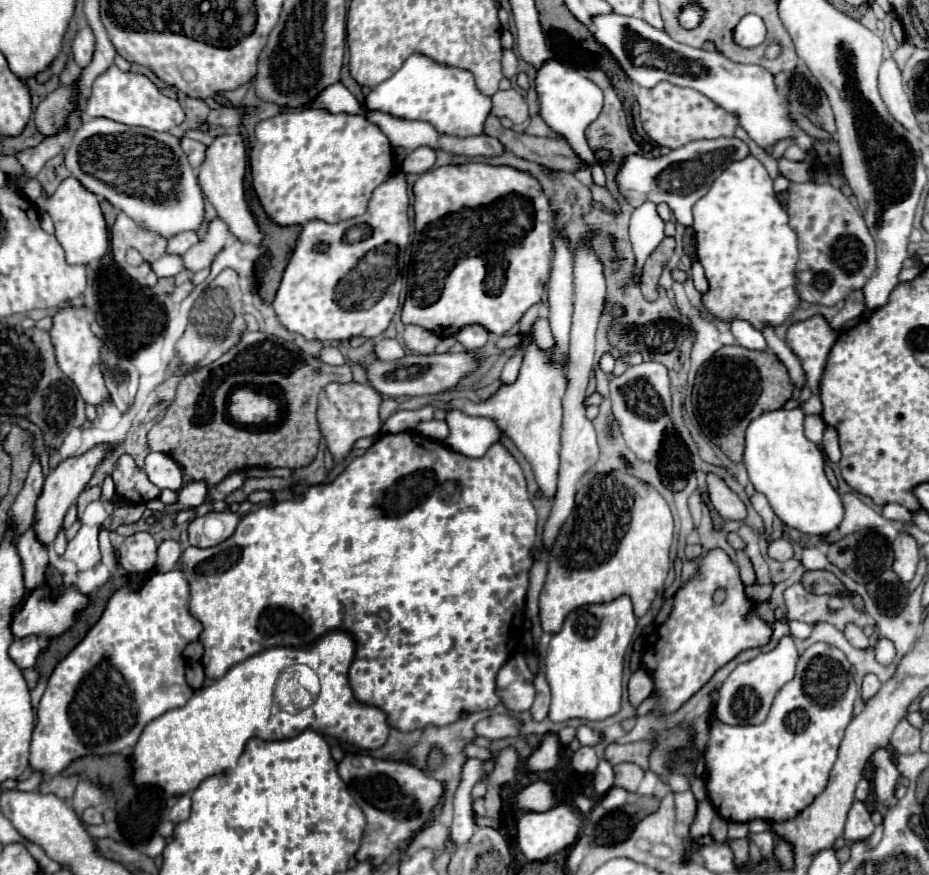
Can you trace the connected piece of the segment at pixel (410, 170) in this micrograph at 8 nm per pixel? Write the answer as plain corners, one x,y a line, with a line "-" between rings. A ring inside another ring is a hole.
417,148
409,152
403,160
403,172
405,174
423,174
431,170
435,164
435,150
433,148

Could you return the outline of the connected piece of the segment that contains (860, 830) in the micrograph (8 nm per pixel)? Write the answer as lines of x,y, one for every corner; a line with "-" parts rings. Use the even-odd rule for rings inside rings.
853,802
849,814
847,814
847,824
845,824
845,838
849,842
869,838
875,830
875,824
865,808
863,802

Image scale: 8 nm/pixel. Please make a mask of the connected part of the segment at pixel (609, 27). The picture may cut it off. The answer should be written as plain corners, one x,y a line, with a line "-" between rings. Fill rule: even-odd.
617,12
599,14
593,18
589,30
593,38
597,38
597,42
601,42
601,46
605,46
605,50
615,58
623,72
639,86
653,88
659,82
671,82
675,86
695,88
725,110
739,114
739,124
761,148
767,148
787,136
795,138
799,148
811,148
811,138
789,120
789,102
775,88
773,74
763,66
737,64
719,52
705,52
679,44
669,38
667,32
653,28
645,20

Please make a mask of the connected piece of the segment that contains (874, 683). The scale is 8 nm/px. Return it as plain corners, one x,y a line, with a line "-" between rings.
865,674
863,678
863,686
861,686
861,696
863,696
863,702
867,702
869,698
873,698
873,694
877,694
877,690
881,688
881,682
875,674

